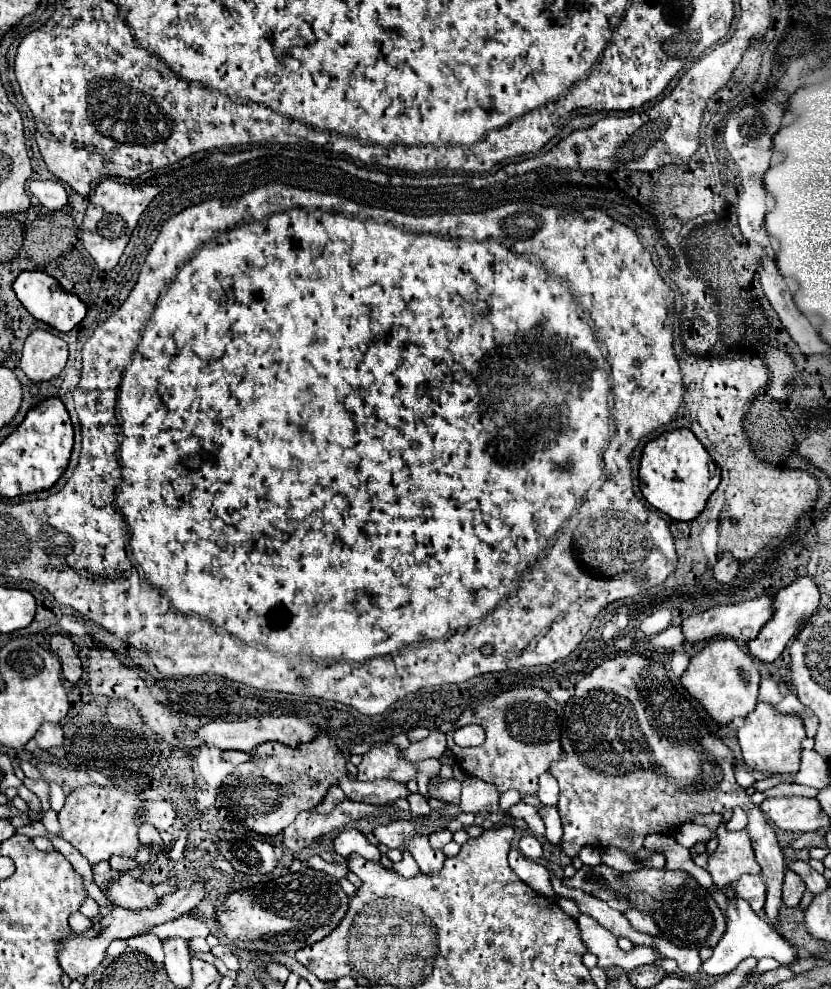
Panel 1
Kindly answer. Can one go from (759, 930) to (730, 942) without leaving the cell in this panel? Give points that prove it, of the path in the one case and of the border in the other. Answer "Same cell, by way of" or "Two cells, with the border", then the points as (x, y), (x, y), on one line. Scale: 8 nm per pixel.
Same cell, by way of (744, 938)

